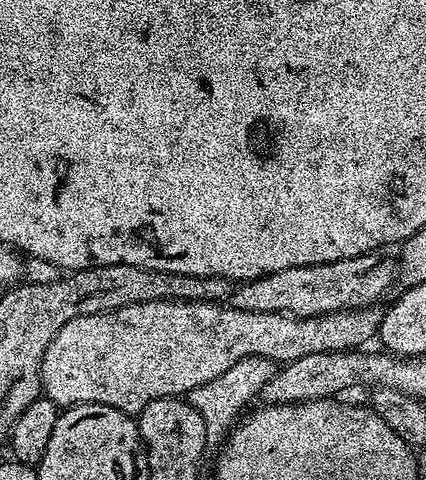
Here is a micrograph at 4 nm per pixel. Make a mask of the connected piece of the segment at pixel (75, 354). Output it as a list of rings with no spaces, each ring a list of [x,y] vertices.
[[[143,302],[142,304],[130,304],[126,308],[118,308],[114,312],[102,312],[94,316],[78,316],[70,320],[54,336],[50,348],[46,348],[44,363],[40,369],[40,381],[42,383],[42,394],[51,400],[58,408],[70,406],[81,406],[82,404],[106,404],[110,408],[118,408],[129,416],[138,416],[150,404],[159,398],[175,398],[177,396],[187,396],[192,389],[199,385],[206,384],[207,381],[214,380],[216,376],[236,364],[244,357],[266,357],[272,362],[283,364],[302,360],[302,356],[314,356],[318,352],[335,354],[337,352],[347,352],[357,348],[364,348],[368,341],[375,339],[380,332],[380,322],[384,319],[384,310],[379,305],[358,308],[357,310],[339,310],[333,314],[321,314],[318,318],[294,318],[291,314],[271,314],[270,312],[246,312],[245,310],[235,310],[231,304],[221,304],[219,302]]]

